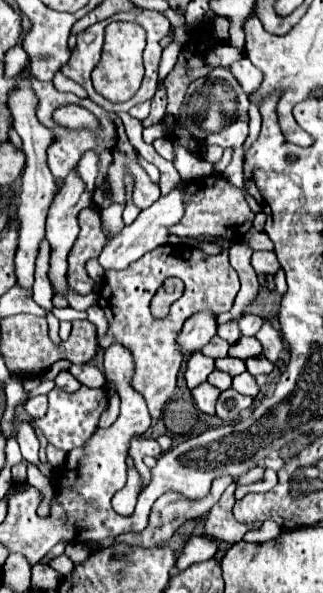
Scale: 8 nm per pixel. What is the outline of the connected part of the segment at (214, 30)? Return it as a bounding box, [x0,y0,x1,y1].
[164,16,231,120]

